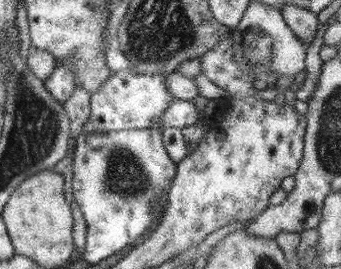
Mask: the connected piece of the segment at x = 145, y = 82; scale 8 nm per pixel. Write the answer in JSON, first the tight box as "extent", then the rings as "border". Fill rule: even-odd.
{"extent":[82,70,176,132],"border":[[[129,70],[114,71],[100,87],[100,90],[97,90],[95,93],[90,95],[89,119],[84,123],[82,129],[85,132],[109,132],[131,129],[140,130],[153,127],[153,125],[160,125],[160,115],[175,99],[176,97],[173,97],[168,92],[168,87],[166,86],[166,75],[143,75]]]}

